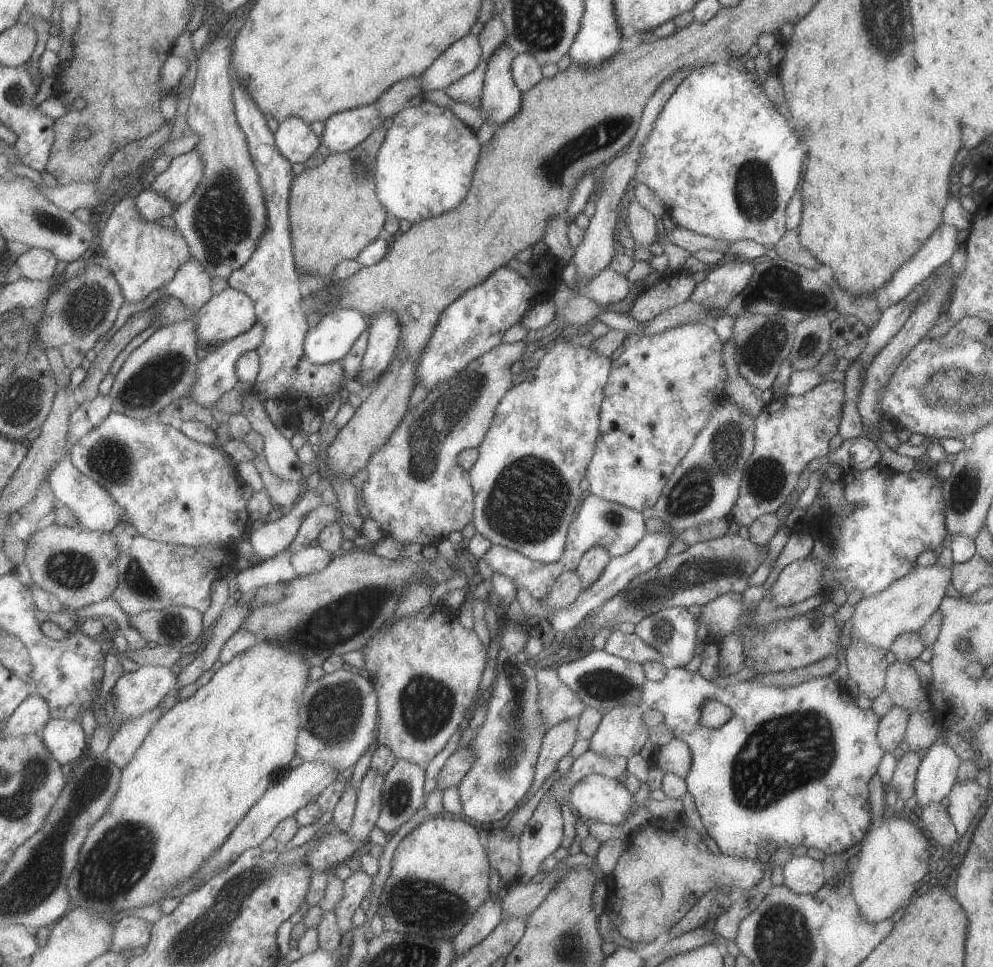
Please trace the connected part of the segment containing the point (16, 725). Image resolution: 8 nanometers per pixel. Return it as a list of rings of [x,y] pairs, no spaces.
[[[41,694],[29,696],[12,718],[7,721],[4,735],[8,737],[25,737],[41,734],[53,719],[51,706]]]

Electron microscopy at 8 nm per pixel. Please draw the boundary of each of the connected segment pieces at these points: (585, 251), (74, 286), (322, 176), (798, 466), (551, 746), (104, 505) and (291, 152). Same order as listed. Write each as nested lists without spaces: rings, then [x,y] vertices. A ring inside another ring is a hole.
[[[682,69],[674,73],[669,79],[666,79],[657,89],[656,92],[650,97],[648,104],[646,104],[638,130],[632,142],[605,165],[605,171],[603,173],[604,180],[601,183],[600,196],[596,201],[594,216],[590,218],[588,228],[585,230],[585,237],[582,242],[575,248],[575,253],[572,257],[572,262],[576,266],[578,275],[576,276],[576,286],[574,289],[576,292],[580,292],[584,295],[584,289],[589,285],[589,282],[601,271],[604,270],[610,264],[610,259],[614,254],[614,235],[616,234],[618,222],[618,204],[621,202],[621,198],[625,195],[628,188],[628,184],[635,178],[636,167],[638,159],[640,158],[641,149],[648,140],[648,137],[653,131],[657,116],[662,112],[663,106],[667,103],[667,100],[671,97],[671,94],[676,90],[676,87],[682,82],[692,69]]]
[[[91,262],[84,274],[60,286],[49,300],[46,313],[38,322],[39,342],[46,350],[61,348],[68,366],[74,371],[88,365],[88,352],[96,349],[101,338],[115,328],[114,324],[126,301],[125,290],[118,277],[108,266]]]
[[[380,126],[357,147],[348,152],[330,153],[322,165],[306,168],[293,180],[289,221],[299,274],[332,278],[338,264],[356,259],[365,246],[384,235],[388,212],[376,194],[374,170],[386,135],[387,130]]]
[[[824,381],[802,396],[782,396],[770,404],[764,405],[764,410],[754,418],[755,445],[743,466],[739,497],[730,512],[730,521],[738,526],[750,526],[759,516],[775,513],[786,499],[796,489],[798,478],[804,472],[807,464],[813,458],[821,458],[829,454],[828,442],[839,433],[843,417],[843,402],[845,401],[845,383],[840,381]]]
[[[579,717],[568,719],[550,726],[543,736],[543,743],[537,758],[535,777],[529,791],[525,794],[520,804],[524,804],[538,792],[554,770],[558,761],[570,753],[574,742],[578,740]]]
[[[66,457],[57,468],[52,471],[50,482],[60,482],[54,484],[54,490],[60,500],[68,504],[71,512],[78,514],[80,524],[88,527],[90,530],[113,532],[113,530],[126,519],[126,513],[123,506],[114,498],[113,492],[106,488],[106,485],[100,484],[95,478],[88,476],[81,471],[72,457]]]
[[[288,117],[279,123],[276,132],[278,150],[292,164],[306,164],[318,146],[323,144],[320,138],[310,129],[310,125],[298,117]]]

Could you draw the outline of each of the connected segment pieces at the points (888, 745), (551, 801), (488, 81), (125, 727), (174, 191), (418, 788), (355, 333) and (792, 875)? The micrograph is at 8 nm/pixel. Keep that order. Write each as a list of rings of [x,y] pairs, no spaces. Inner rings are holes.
[[[893,705],[891,710],[880,719],[877,739],[886,753],[892,753],[904,741],[910,715],[911,711]]]
[[[544,793],[537,809],[519,836],[521,869],[517,884],[528,884],[538,872],[542,861],[552,853],[559,853],[563,837],[563,820],[559,802],[550,793]]]
[[[506,40],[489,56],[482,93],[484,116],[497,126],[520,110],[521,90],[512,76],[512,61],[517,55]]]
[[[158,705],[150,713],[146,713],[129,723],[118,725],[107,754],[110,760],[114,761],[121,769],[129,767],[136,758],[144,739],[162,714],[164,711],[161,710],[161,705]]]
[[[196,149],[175,156],[165,172],[151,183],[155,193],[178,207],[184,205],[197,190],[203,175],[203,162]]]
[[[396,759],[385,774],[382,787],[382,806],[377,820],[380,830],[393,835],[424,804],[424,774],[418,763]]]
[[[336,307],[316,319],[315,323],[304,327],[302,353],[318,365],[344,359],[370,322],[359,310],[344,307]]]
[[[792,857],[782,867],[783,884],[796,894],[817,893],[826,883],[823,861],[808,857]]]

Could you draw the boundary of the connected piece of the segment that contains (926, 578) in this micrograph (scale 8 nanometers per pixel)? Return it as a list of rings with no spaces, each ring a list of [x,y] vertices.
[[[936,561],[930,566],[916,565],[906,576],[891,582],[879,593],[862,597],[851,617],[854,623],[852,636],[888,651],[891,642],[903,632],[919,631],[936,610],[944,597],[953,594],[951,576],[953,565],[945,566]]]

